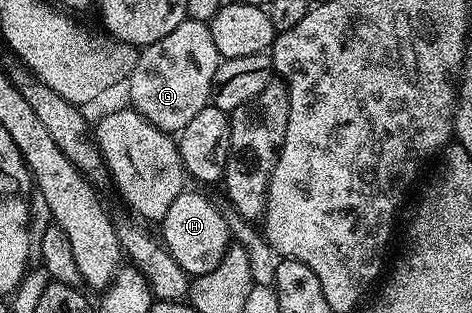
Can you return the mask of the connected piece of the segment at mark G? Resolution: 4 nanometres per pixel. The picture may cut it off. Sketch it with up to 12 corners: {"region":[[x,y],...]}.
{"region":[[186,17],[140,48],[132,110],[180,133],[210,106],[221,61]]}

